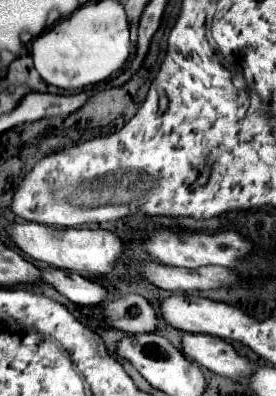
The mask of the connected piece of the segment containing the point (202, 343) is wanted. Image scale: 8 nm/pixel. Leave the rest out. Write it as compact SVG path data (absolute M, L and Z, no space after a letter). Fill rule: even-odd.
M184 334L182 354L202 368L228 376L232 380L248 374L252 368L252 364L246 358L238 356L226 340L208 334Z

